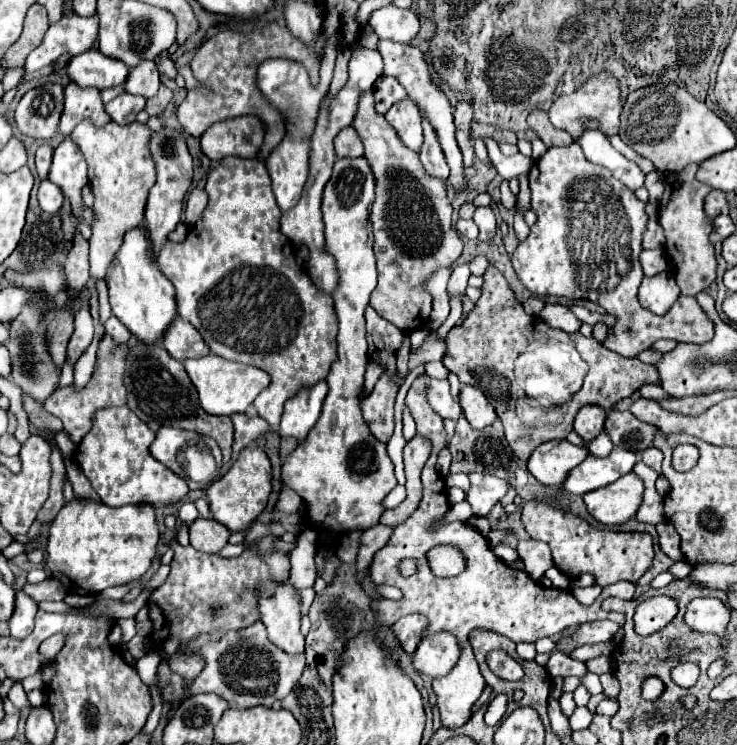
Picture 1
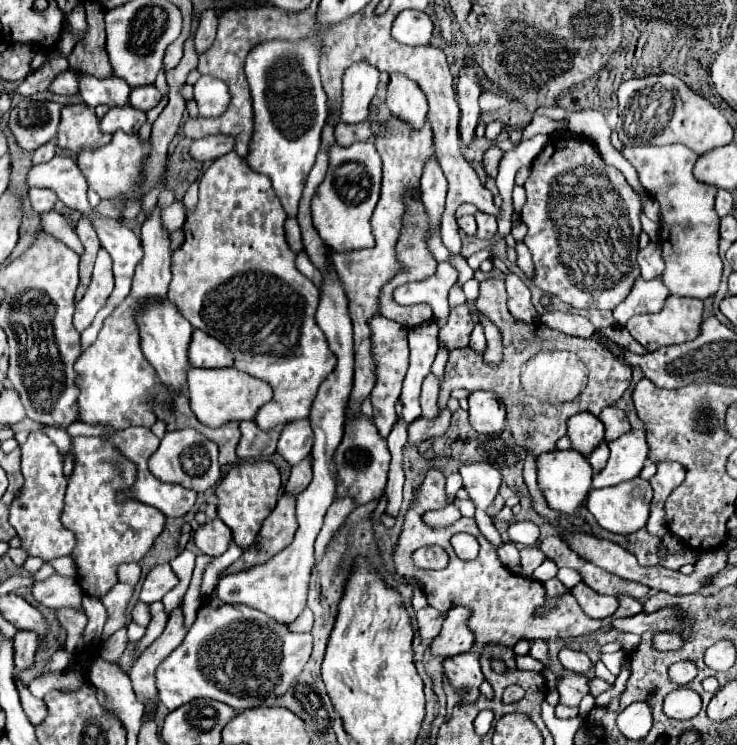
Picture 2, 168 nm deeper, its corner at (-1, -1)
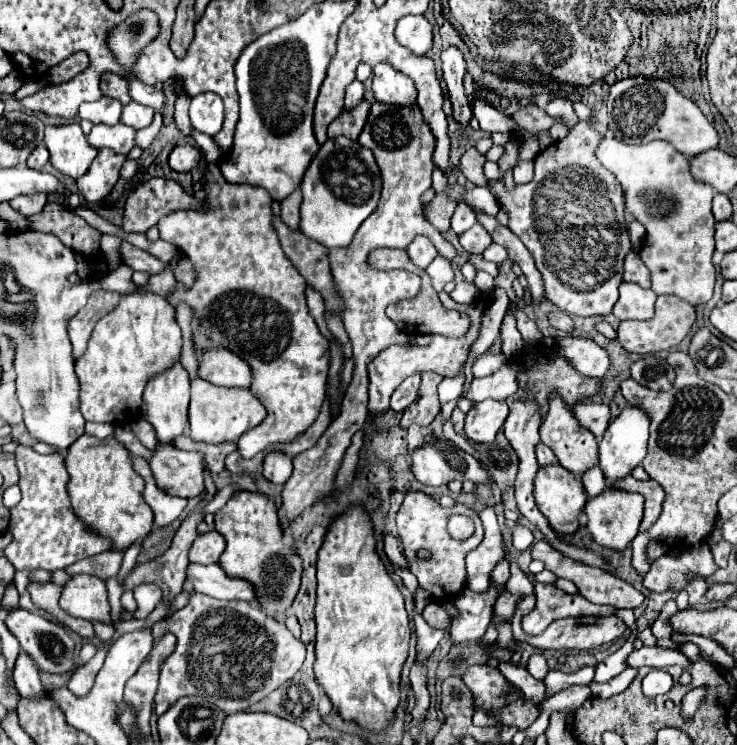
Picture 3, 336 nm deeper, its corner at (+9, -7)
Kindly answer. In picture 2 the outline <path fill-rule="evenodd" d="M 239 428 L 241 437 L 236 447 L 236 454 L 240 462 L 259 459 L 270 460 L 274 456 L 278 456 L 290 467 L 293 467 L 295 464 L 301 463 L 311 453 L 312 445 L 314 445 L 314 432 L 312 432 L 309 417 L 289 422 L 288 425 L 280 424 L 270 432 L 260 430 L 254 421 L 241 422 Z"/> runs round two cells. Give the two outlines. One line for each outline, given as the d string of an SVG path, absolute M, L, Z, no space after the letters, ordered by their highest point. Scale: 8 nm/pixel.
M309 417L289 422L279 439L276 456L286 461L290 467L301 463L311 453L314 445L314 432L312 432Z
M254 421L239 423L241 437L236 447L238 461L270 460L276 456L277 443L285 426L280 424L270 432L263 432Z

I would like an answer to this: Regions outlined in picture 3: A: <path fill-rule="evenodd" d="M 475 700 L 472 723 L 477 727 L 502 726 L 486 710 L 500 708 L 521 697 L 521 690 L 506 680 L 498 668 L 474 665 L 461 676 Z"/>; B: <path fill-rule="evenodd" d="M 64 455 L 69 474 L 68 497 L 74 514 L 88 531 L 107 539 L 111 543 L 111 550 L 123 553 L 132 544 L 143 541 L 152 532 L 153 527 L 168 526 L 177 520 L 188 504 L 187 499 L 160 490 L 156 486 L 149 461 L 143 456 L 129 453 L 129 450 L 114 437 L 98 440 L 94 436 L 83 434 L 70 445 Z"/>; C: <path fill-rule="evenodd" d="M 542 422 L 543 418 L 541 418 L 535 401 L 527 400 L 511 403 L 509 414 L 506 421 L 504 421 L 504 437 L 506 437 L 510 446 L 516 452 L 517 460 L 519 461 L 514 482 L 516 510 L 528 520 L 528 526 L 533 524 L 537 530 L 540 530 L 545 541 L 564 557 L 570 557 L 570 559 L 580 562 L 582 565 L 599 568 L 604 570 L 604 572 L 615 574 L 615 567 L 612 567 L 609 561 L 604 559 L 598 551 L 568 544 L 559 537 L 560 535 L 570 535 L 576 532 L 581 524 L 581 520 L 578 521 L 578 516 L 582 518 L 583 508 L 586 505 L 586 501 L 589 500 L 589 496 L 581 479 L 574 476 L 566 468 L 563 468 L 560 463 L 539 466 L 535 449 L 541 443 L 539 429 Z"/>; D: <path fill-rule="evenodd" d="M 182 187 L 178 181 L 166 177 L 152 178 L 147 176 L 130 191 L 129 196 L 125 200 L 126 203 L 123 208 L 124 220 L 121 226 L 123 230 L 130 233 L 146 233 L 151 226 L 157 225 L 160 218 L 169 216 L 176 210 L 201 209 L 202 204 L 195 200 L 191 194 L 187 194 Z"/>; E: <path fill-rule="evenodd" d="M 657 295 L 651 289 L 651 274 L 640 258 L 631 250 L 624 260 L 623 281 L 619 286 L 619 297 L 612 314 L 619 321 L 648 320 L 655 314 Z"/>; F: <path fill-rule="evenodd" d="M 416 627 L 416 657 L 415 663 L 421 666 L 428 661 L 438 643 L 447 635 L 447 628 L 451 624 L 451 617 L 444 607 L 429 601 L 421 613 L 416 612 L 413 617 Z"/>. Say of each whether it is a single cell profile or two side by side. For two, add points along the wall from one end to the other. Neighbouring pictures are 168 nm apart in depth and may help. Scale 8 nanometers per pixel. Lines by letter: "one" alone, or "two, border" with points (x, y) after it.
A: one
B: two, border (130, 453), (131, 466), (143, 481), (141, 495), (151, 509), (155, 526)
C: two, border (540, 467), (535, 473), (532, 483), (535, 504), (549, 525), (559, 535)
D: one
E: two, border (623, 281), (635, 282), (644, 288), (650, 289)
F: two, border (421, 613), (420, 615), (434, 628), (446, 631)

